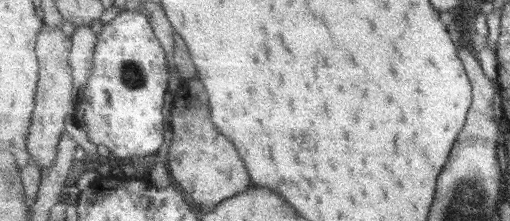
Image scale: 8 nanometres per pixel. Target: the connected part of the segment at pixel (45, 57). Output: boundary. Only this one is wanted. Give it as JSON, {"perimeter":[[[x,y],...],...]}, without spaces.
{"perimeter":[[[44,26],[39,34],[36,44],[38,62],[40,63],[40,79],[38,82],[38,94],[35,97],[35,112],[31,119],[31,130],[27,149],[31,156],[39,162],[42,172],[51,170],[57,160],[57,150],[65,133],[67,114],[74,113],[76,105],[73,103],[73,70],[70,66],[70,54],[72,51],[72,38],[65,36],[59,28],[51,29]]]}

